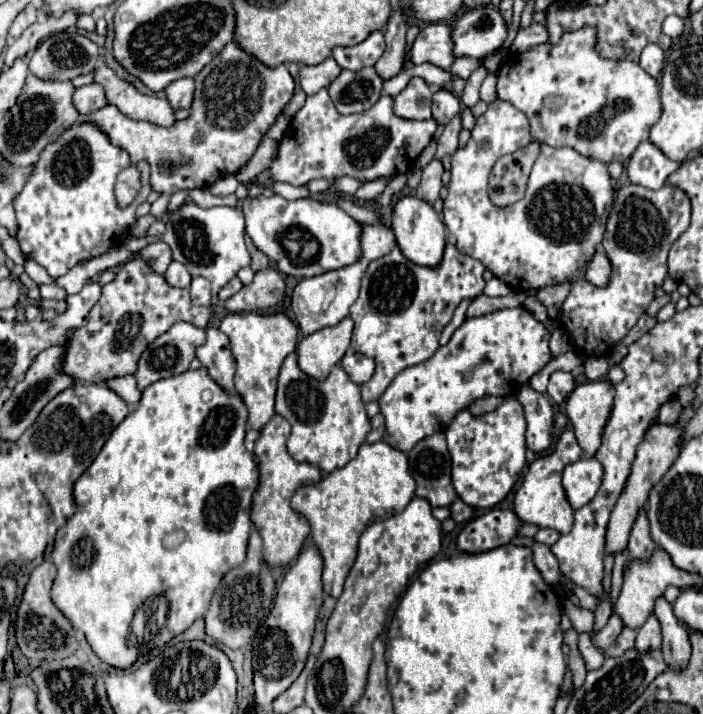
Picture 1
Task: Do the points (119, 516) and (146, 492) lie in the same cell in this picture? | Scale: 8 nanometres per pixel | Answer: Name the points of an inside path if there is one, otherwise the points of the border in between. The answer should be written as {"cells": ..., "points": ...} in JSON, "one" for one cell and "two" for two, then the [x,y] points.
{"cells":"one","points":[[117,515]]}

